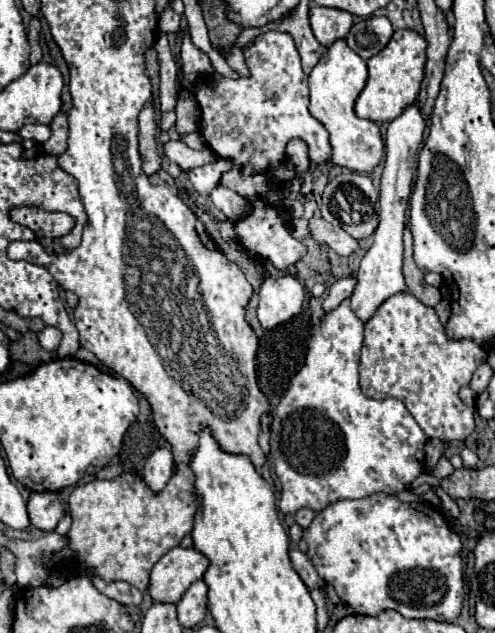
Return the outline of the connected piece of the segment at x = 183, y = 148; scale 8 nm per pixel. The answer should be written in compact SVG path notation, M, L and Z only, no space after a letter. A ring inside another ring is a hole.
M180 139L178 141L168 141L164 145L164 153L166 153L166 157L170 161L174 161L186 173L188 173L188 169L194 169L194 167L200 167L200 165L218 161L218 157L214 157L214 153L208 147L204 147L202 151L194 151L186 143L182 143Z

